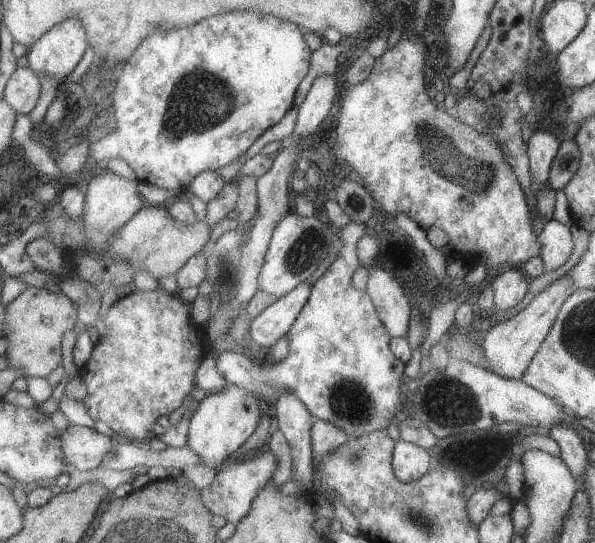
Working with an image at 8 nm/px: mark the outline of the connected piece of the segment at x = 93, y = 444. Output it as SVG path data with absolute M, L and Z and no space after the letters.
M71 424L61 437L67 460L79 470L102 466L112 450L111 437L87 426Z

